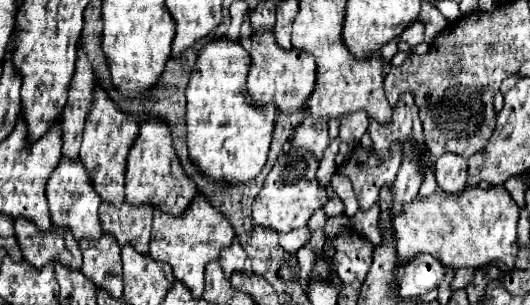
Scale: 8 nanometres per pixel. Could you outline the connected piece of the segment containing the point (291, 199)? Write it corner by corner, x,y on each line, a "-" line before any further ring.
286,154
280,156
278,164
266,176
266,182
252,204
252,218
264,226
272,228
278,234
286,234
294,228
308,224
312,214
326,204
326,190
316,180
318,164
312,164
312,156
304,156
300,162
290,162
286,166

